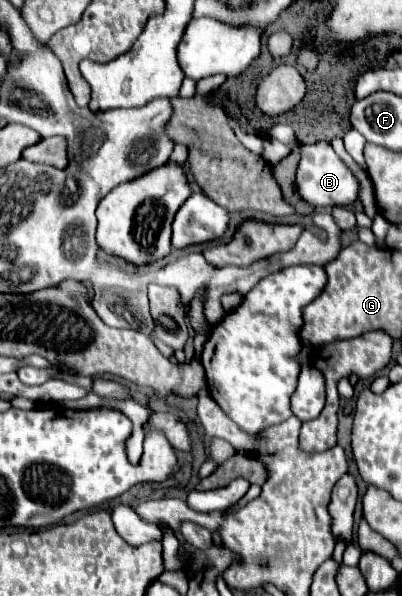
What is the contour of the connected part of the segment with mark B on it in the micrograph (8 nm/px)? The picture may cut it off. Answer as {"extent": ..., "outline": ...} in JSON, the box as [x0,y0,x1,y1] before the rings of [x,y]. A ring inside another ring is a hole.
{"extent":[269,123,359,207],"outline":[[[277,123],[269,131],[269,135],[273,139],[279,139],[291,151],[299,151],[301,159],[299,159],[299,165],[297,165],[295,185],[297,185],[299,197],[305,203],[309,203],[311,207],[349,207],[351,203],[357,201],[359,183],[351,175],[351,171],[345,167],[345,163],[335,155],[335,151],[331,149],[329,143],[319,141],[319,143],[313,143],[313,145],[303,145],[303,143],[299,143],[299,139],[295,137],[291,125],[287,125],[287,123]]]}

